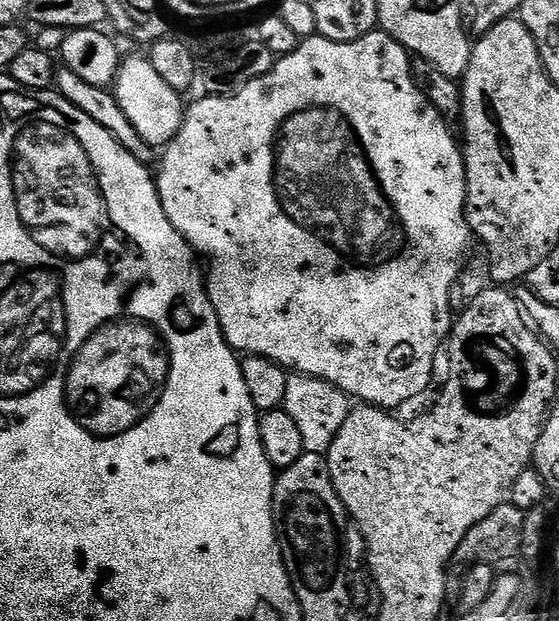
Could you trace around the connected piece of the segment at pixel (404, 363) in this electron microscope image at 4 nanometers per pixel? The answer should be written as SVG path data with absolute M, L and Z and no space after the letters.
M374 30L366 34L363 38L352 40L344 44L328 40L326 36L315 35L302 39L297 49L293 53L280 57L274 63L270 72L263 74L263 78L255 78L255 82L250 82L230 96L202 95L202 100L197 100L194 104L188 105L185 113L185 121L179 130L179 134L171 143L165 145L161 156L161 169L156 169L155 179L157 182L157 193L163 202L163 210L167 218L177 229L189 239L190 244L202 257L203 264L207 269L207 279L205 288L211 298L211 306L219 318L221 332L225 335L225 341L230 348L241 354L252 354L254 356L266 356L269 360L281 365L286 370L294 370L299 374L308 376L319 376L324 380L329 380L337 388L341 388L351 398L366 404L374 405L386 410L397 410L400 404L408 402L412 396L417 396L420 392L425 392L429 388L429 375L433 372L433 359L437 356L437 351L442 351L447 337L452 329L455 319L454 313L449 313L449 299L453 296L453 283L457 280L457 275L461 272L461 263L465 260L465 251L469 248L471 241L471 221L467 215L467 193L465 191L465 158L462 145L453 137L450 121L442 116L437 107L419 90L419 86L413 80L413 60L411 53L395 38L391 38L386 32Z

